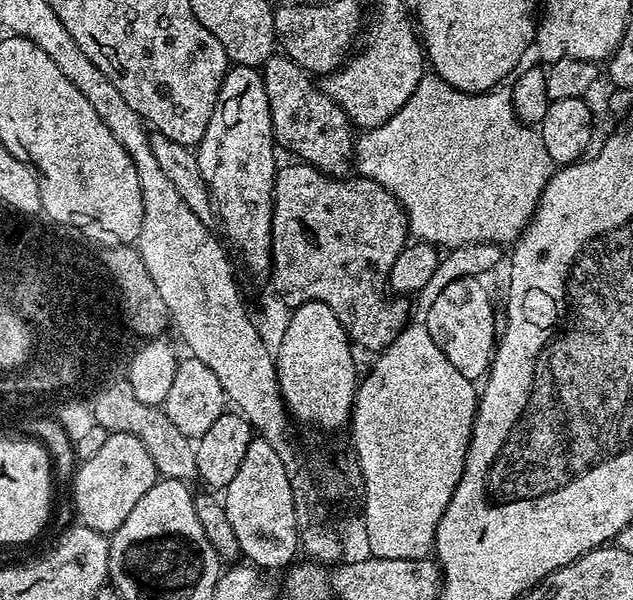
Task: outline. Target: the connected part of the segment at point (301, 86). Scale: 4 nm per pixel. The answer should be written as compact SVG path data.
M282 54L270 56L261 68L265 82L265 94L269 94L269 110L275 131L275 139L291 152L296 152L298 159L305 164L312 164L328 174L343 174L349 168L353 152L353 125L347 116L320 87L311 82L312 77L297 66L291 59Z

